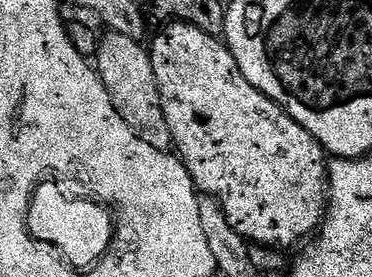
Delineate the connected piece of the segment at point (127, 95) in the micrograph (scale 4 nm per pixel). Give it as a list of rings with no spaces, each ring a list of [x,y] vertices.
[[[106,32],[97,42],[96,76],[107,87],[115,111],[123,115],[123,123],[143,139],[143,143],[166,151],[173,149],[171,127],[167,127],[167,115],[163,115],[163,103],[155,79],[153,64],[149,58],[149,49],[144,44],[127,35]]]

